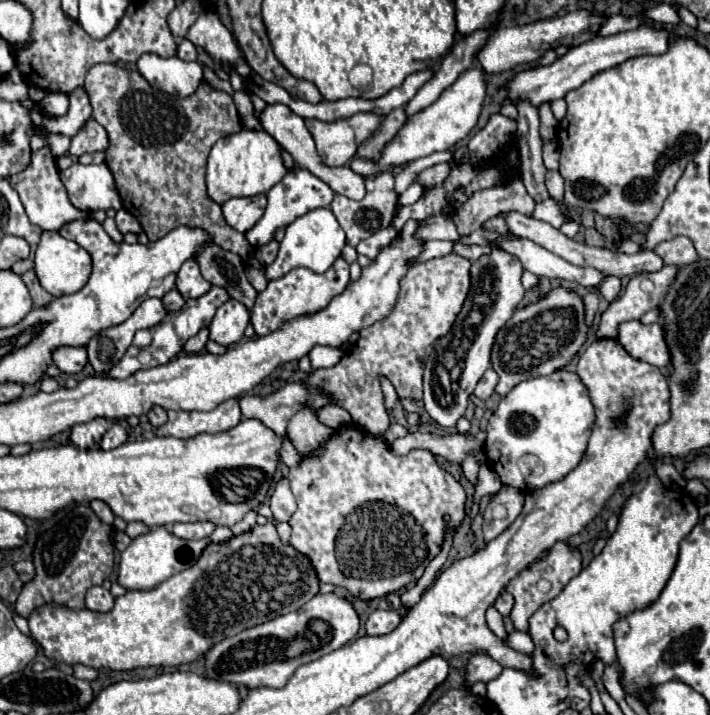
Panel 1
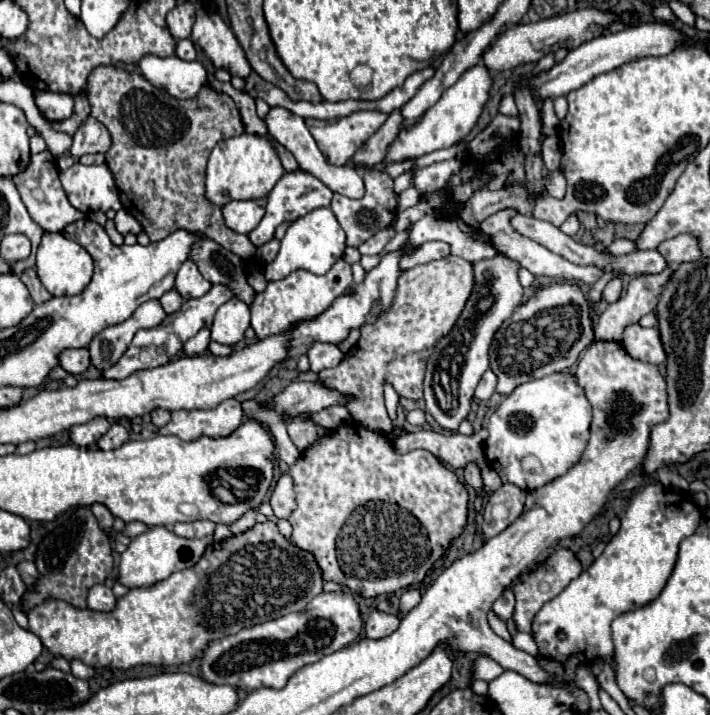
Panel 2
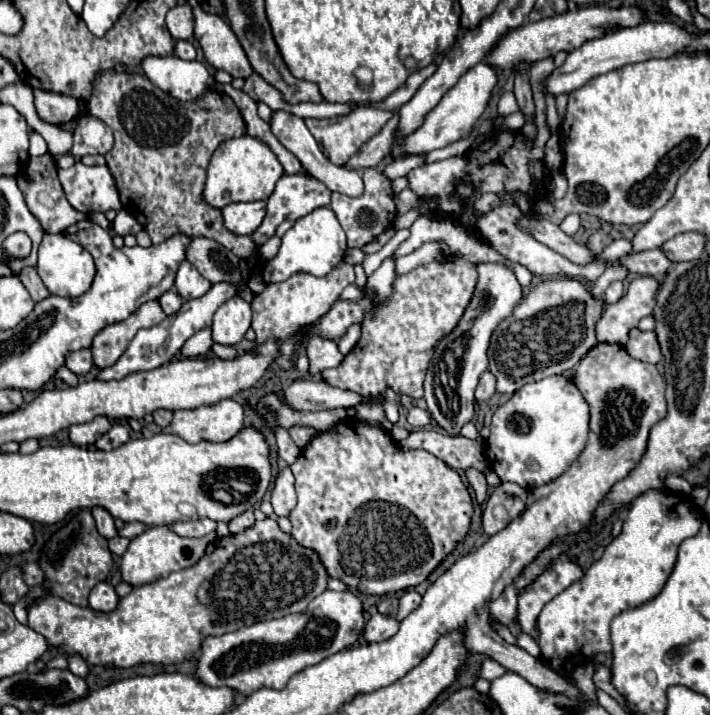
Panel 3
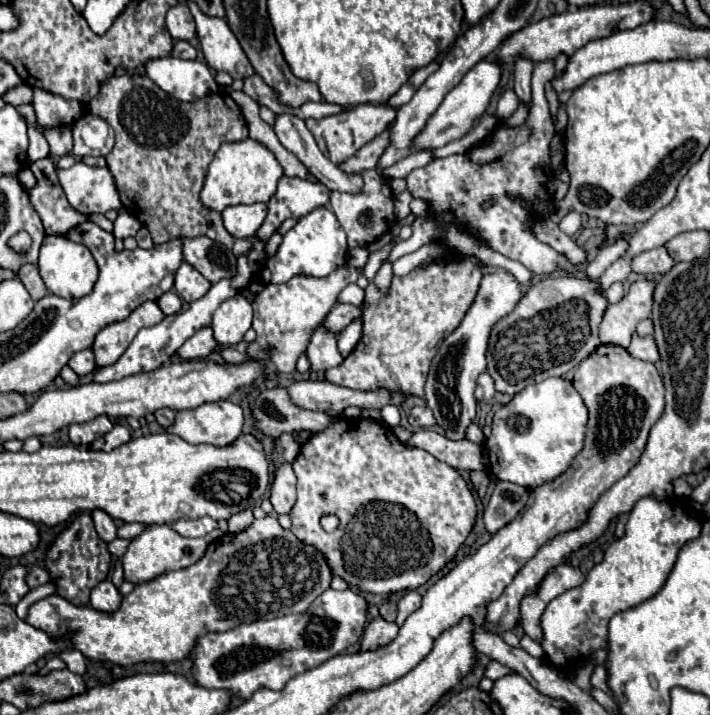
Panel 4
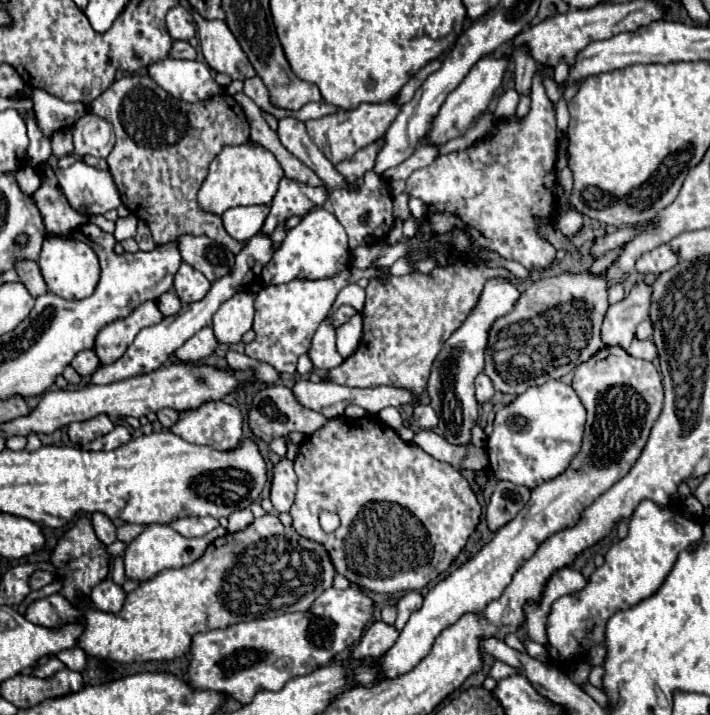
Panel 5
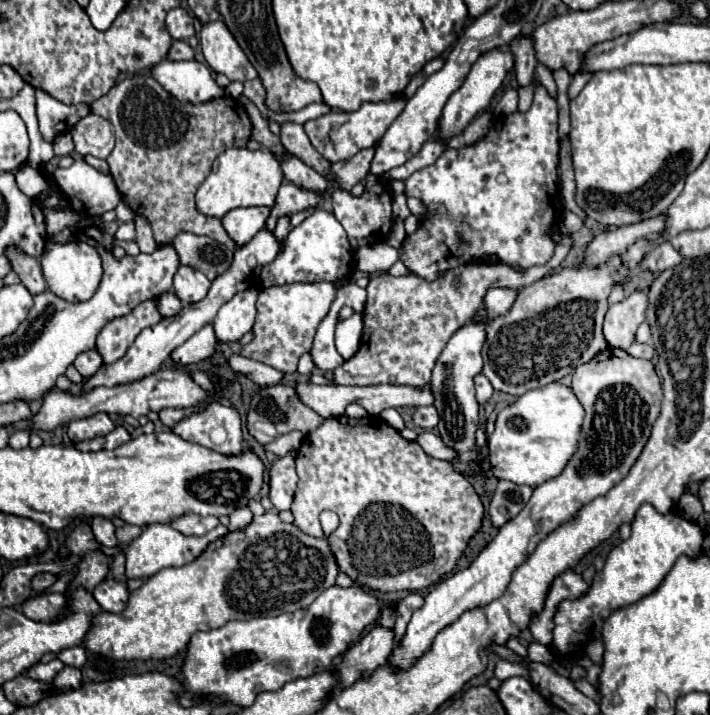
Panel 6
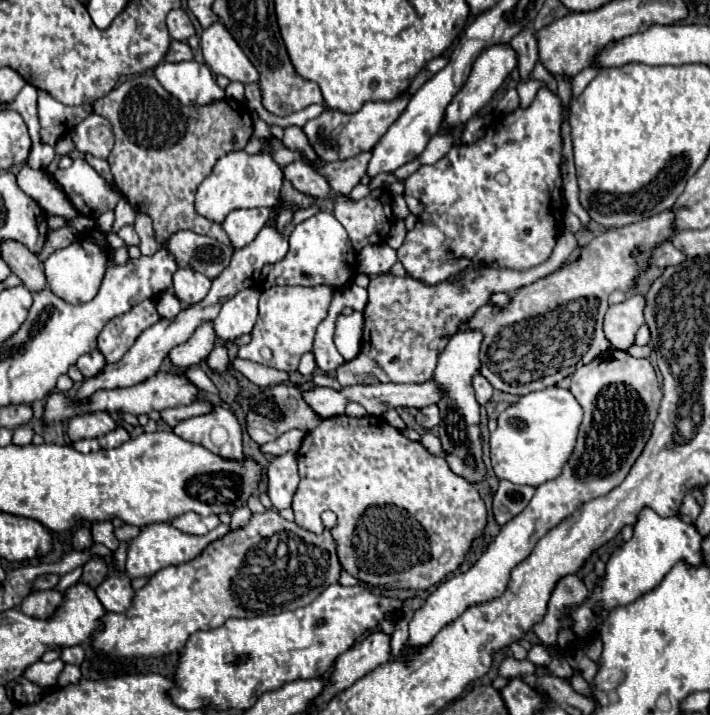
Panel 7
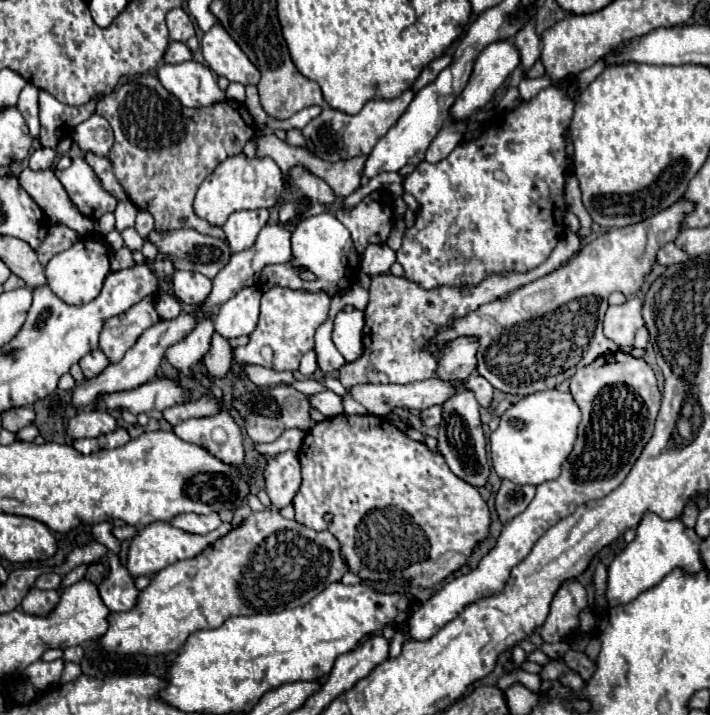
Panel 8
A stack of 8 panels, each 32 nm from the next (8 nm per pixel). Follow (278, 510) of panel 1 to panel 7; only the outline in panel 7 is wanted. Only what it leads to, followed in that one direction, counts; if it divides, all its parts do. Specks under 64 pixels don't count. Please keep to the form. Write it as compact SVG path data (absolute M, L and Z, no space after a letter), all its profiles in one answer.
M286 452L286 454L270 460L270 464L266 468L266 476L268 476L268 496L274 504L274 508L276 510L288 508L292 504L292 496L300 482L296 454Z

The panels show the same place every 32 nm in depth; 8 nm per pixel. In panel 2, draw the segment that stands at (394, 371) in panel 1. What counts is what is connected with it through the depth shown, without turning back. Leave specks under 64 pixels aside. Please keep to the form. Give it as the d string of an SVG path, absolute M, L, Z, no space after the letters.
M458 256L434 260L404 272L398 278L392 306L380 312L374 322L360 328L362 336L356 346L344 356L344 360L336 368L322 370L318 374L320 382L328 388L354 396L354 400L346 404L346 408L356 422L384 434L392 432L394 426L392 420L388 420L382 400L384 384L390 382L400 396L408 396L412 400L422 398L422 382L432 348L442 336L446 336L454 328L460 312L464 310L472 294L472 288L474 268L468 260Z

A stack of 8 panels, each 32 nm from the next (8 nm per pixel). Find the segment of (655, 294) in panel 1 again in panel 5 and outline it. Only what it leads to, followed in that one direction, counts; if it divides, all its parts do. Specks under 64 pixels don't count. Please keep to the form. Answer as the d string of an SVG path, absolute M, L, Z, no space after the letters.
M638 284L622 302L608 308L602 324L602 340L606 346L620 346L626 350L632 344L636 326L648 318L650 292L650 286Z

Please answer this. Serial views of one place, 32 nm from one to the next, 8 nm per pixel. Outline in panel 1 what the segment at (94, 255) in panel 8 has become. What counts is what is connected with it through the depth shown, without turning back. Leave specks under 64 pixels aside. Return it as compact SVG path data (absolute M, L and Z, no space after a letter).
M42 232L42 240L36 248L36 276L46 292L50 292L54 298L64 294L74 294L88 282L92 274L92 258L90 254L80 248L74 240L62 238L58 232Z

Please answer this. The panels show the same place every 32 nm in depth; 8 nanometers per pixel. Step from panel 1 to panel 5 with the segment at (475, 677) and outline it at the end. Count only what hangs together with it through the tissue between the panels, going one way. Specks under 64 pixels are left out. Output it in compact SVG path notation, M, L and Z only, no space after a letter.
M500 660L494 662L492 672L490 672L490 676L496 678L496 680L502 680L502 678L508 678L508 676L514 676L514 674L522 674L522 670L514 668L514 666L506 664L506 662L500 662Z

